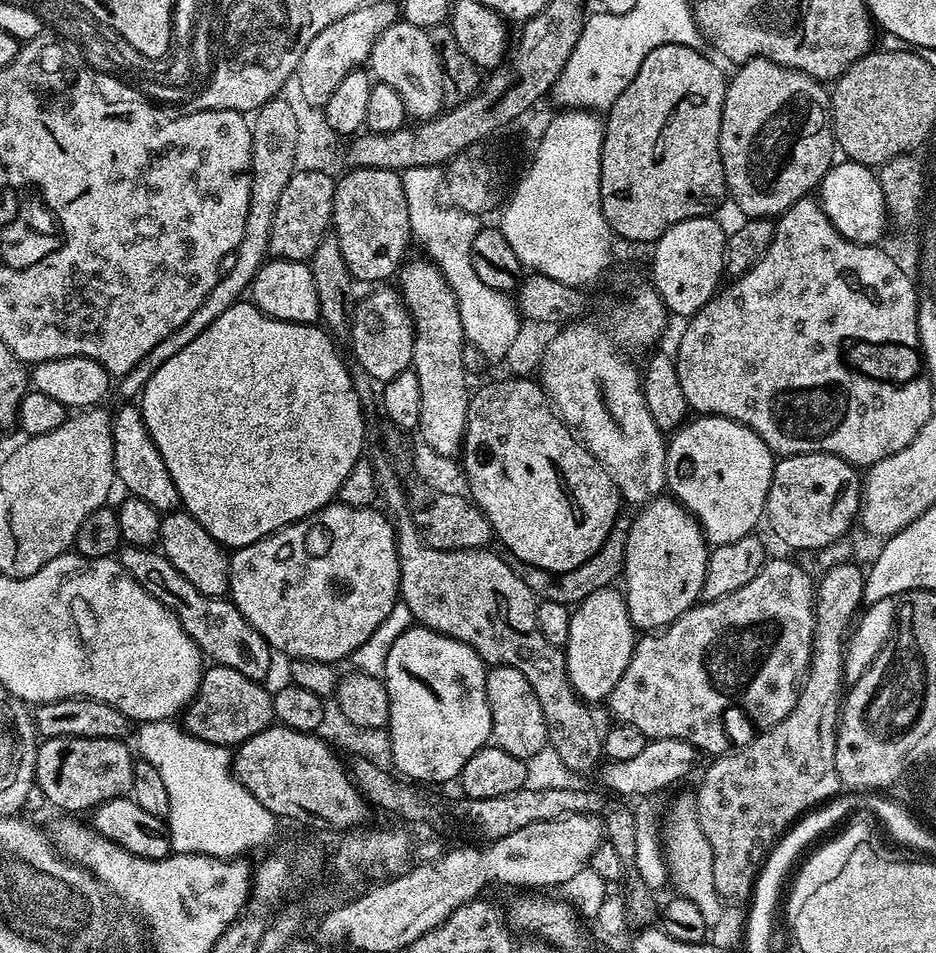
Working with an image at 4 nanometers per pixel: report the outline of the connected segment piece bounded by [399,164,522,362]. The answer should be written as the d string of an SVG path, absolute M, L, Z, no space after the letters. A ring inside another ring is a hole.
M437 165L406 169L399 173L399 178L406 194L406 210L410 214L412 236L415 243L417 240L424 247L423 255L436 264L446 278L455 301L458 302L465 341L480 349L490 362L507 359L510 345L518 334L522 320L515 303L505 293L492 290L479 281L478 274L474 271L472 247L474 234L481 230L481 221L476 214L453 207L442 199L445 173Z

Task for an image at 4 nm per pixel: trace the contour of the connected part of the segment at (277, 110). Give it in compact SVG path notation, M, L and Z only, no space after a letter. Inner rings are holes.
M277 98L266 102L261 108L257 108L250 120L252 130L252 185L250 186L250 206L246 214L246 230L242 230L242 242L238 242L234 255L227 265L226 271L217 280L214 290L206 294L202 306L174 330L134 370L130 370L119 381L120 392L124 398L132 398L132 395L139 393L148 384L148 379L163 366L167 360L174 358L178 350L190 346L210 322L217 320L230 306L234 306L241 299L240 296L249 291L258 274L258 270L265 264L266 257L269 255L268 243L270 242L270 226L274 222L274 210L278 206L278 198L282 198L282 190L286 190L286 182L290 182L292 173L297 171L296 167L296 147L298 146L298 127L297 119L288 103Z

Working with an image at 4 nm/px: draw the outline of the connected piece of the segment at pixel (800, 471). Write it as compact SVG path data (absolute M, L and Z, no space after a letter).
M803 452L797 456L785 456L775 461L768 501L764 507L766 524L788 548L815 554L820 549L843 541L844 535L854 528L854 517L858 512L858 501L862 491L862 476L853 465L847 464L829 452Z

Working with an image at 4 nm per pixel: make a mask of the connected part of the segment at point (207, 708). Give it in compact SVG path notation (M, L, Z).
M221 664L205 667L200 678L196 697L188 703L182 713L182 727L190 735L211 744L239 746L254 738L262 730L273 727L272 694L258 680L238 674Z

